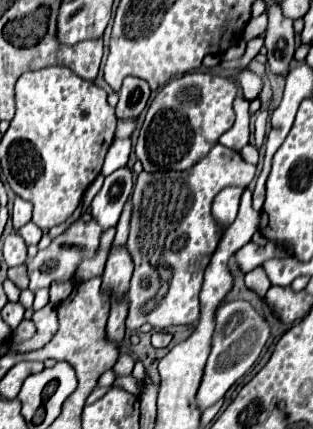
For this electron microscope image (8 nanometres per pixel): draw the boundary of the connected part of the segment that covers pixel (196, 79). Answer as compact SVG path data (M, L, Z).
M187 72L165 84L153 98L135 144L143 170L189 170L197 164L197 160L209 154L209 150L219 142L221 134L233 126L235 94L237 86L231 80L211 72Z

